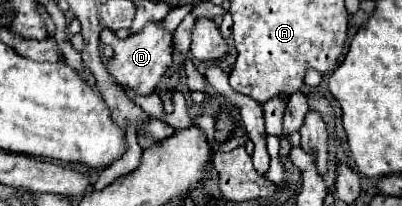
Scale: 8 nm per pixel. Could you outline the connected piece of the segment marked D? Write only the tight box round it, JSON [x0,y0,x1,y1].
[101,22,173,96]

